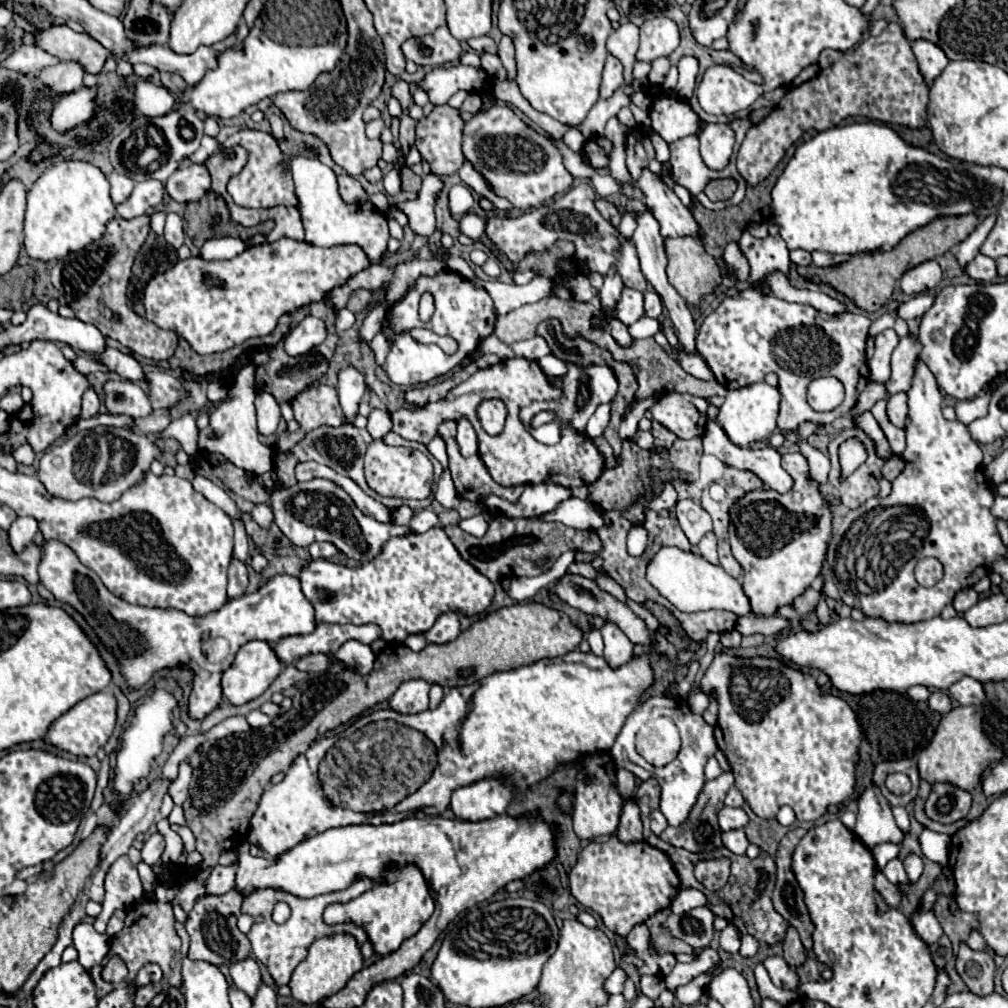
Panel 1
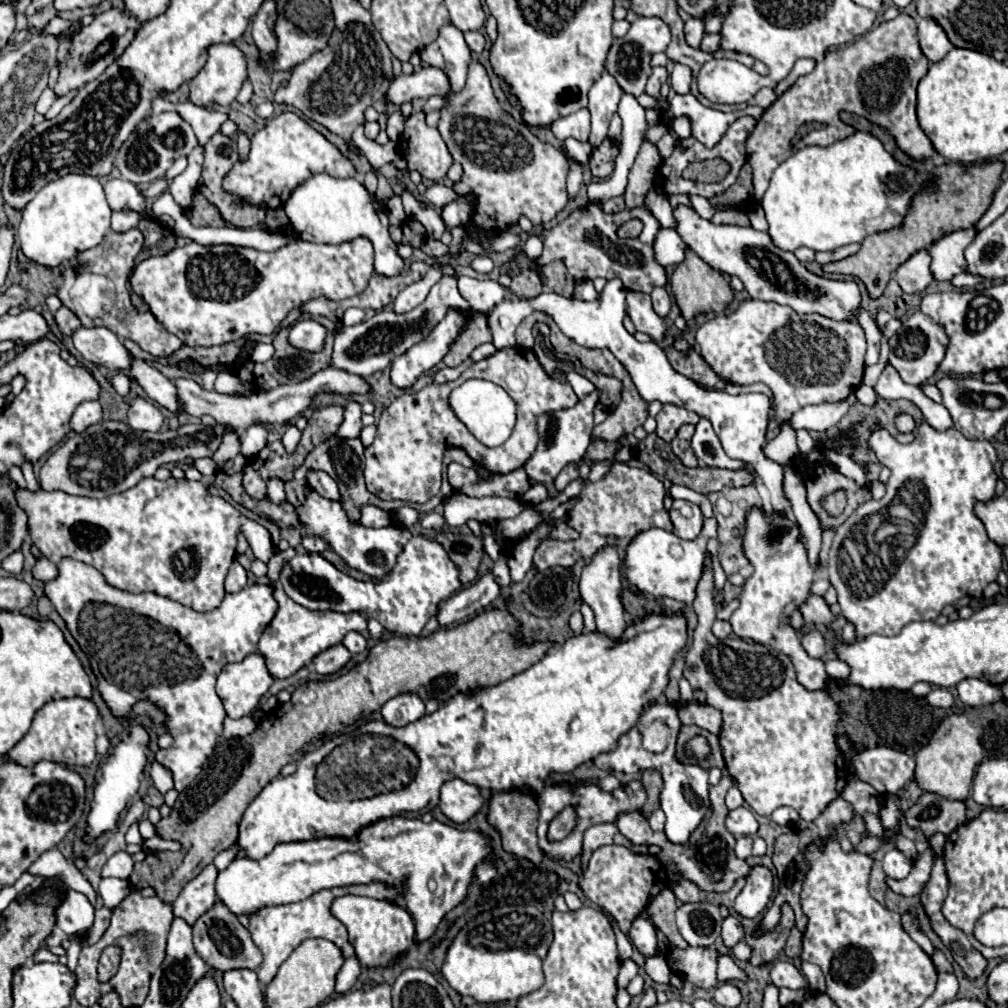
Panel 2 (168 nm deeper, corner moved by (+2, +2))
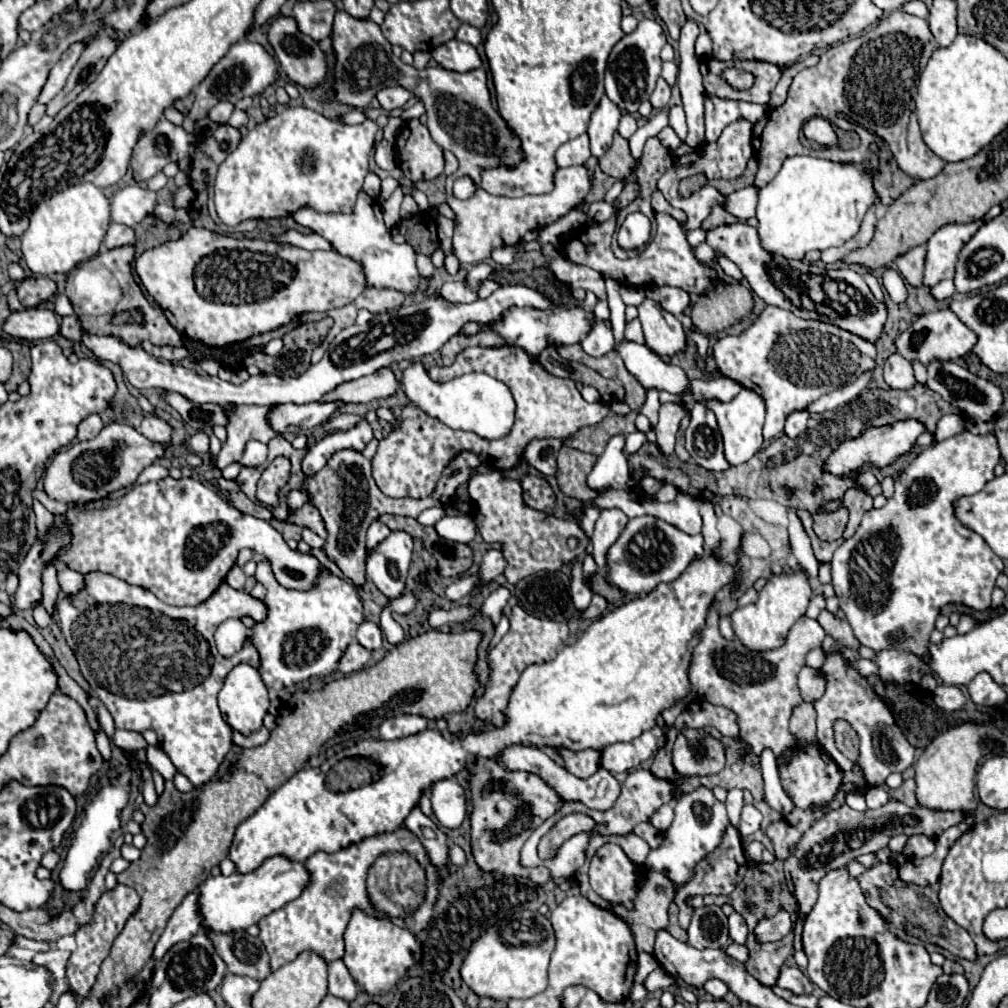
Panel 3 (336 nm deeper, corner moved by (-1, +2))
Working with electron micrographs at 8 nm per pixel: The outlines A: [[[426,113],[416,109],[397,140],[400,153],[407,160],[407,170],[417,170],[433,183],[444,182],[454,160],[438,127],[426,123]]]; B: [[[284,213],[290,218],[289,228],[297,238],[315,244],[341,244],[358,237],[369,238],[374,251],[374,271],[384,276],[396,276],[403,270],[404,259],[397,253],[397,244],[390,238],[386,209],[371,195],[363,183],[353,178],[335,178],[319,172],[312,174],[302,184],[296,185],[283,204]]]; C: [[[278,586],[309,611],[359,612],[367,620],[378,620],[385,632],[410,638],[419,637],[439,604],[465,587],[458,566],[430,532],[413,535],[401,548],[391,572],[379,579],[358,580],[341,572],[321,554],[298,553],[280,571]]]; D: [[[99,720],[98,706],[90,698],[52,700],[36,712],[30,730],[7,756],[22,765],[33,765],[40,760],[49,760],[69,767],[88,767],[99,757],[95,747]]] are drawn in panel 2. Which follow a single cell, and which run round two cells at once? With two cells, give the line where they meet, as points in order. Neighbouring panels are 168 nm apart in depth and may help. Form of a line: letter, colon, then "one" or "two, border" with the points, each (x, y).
A: one
B: one
C: one
D: one

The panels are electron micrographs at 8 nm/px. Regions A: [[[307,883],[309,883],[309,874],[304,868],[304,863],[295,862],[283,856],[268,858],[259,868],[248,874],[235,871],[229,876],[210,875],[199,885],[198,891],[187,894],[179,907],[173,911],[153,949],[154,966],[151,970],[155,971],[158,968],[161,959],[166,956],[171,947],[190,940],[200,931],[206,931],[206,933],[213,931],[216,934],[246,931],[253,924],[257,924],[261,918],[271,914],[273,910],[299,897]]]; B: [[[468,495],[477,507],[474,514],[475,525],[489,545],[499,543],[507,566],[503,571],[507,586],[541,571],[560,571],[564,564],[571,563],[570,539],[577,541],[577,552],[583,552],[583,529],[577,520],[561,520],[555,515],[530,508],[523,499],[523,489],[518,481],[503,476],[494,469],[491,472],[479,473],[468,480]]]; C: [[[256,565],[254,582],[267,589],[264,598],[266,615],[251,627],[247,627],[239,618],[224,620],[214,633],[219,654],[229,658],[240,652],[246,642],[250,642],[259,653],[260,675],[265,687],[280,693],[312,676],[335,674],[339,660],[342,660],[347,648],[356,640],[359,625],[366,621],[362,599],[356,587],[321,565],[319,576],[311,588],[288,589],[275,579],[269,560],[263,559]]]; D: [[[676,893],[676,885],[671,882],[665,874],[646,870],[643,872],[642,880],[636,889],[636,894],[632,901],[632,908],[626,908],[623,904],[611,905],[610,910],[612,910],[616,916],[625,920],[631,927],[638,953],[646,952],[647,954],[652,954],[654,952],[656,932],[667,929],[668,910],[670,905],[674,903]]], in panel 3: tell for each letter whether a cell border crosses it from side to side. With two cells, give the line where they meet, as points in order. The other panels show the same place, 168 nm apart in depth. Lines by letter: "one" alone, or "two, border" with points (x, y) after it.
A: two, border (198, 891), (196, 903), (198, 905), (200, 926), (204, 930)
B: one
C: one
D: one

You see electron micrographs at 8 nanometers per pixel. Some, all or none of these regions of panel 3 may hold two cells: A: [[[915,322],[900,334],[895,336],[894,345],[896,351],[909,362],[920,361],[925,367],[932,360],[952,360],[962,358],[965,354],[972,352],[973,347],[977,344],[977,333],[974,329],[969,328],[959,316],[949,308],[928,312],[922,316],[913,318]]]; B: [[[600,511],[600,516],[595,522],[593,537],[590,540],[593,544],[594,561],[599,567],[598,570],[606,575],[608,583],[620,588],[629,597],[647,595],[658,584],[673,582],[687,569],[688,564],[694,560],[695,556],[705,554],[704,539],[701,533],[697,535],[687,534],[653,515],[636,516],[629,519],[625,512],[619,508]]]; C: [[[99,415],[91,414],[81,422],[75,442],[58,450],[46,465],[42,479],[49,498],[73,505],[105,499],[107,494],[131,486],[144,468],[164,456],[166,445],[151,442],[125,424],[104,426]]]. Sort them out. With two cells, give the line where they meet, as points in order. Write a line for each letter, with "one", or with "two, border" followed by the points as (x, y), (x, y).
A: one
B: two, border (629, 519), (606, 550), (604, 557), (606, 574)
C: two, border (104, 426), (90, 439), (76, 440)

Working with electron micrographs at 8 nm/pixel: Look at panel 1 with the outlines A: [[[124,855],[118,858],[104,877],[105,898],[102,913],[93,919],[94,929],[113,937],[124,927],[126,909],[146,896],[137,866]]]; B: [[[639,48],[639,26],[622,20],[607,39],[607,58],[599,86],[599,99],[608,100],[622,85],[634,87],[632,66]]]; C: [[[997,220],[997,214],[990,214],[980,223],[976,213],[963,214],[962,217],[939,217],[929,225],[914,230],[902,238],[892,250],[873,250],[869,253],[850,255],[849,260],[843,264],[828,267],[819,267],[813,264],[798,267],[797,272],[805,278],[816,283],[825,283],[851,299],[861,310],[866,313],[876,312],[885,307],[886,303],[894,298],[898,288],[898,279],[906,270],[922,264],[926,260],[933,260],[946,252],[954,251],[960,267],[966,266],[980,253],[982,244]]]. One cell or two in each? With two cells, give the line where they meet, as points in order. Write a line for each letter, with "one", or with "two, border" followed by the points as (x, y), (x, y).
A: two, border (124, 910), (118, 908), (107, 919), (105, 932)
B: two, border (608, 53), (621, 64), (623, 84)
C: two, border (981, 223), (966, 236), (953, 250)

